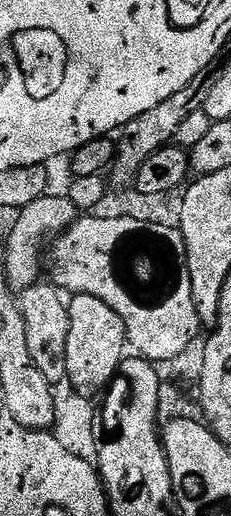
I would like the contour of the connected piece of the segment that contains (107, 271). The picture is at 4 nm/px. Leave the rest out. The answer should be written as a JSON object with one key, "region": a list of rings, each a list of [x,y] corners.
{"region":[[[92,214],[78,217],[50,247],[51,266],[47,268],[51,272],[49,280],[64,293],[98,297],[123,320],[126,343],[132,351],[154,364],[166,364],[183,354],[203,330],[192,299],[190,273],[181,274],[181,290],[177,290],[177,298],[173,298],[169,306],[161,306],[161,310],[156,311],[141,310],[136,302],[129,302],[129,295],[121,290],[121,286],[117,286],[116,278],[113,278],[113,246],[117,246],[117,238],[121,238],[125,230],[141,230],[140,221],[134,218],[105,220]]]}

